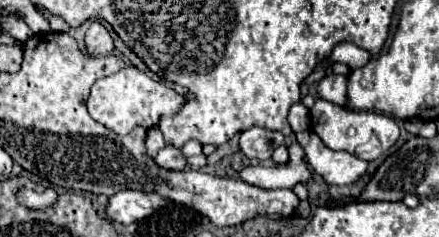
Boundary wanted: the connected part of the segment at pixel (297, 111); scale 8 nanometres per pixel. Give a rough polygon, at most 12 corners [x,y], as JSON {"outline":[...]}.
{"outline":[[302,103],[288,113],[294,133],[310,127],[310,111]]}

